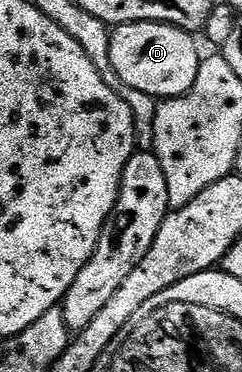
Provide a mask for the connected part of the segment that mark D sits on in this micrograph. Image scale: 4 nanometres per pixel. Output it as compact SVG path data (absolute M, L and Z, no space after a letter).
M140 20L134 24L118 24L112 29L111 66L115 66L115 74L127 82L127 86L135 86L135 90L143 90L143 94L154 98L184 96L192 90L199 73L199 66L203 59L202 53L197 53L197 44L190 33L184 32L173 24L159 24L155 20Z

